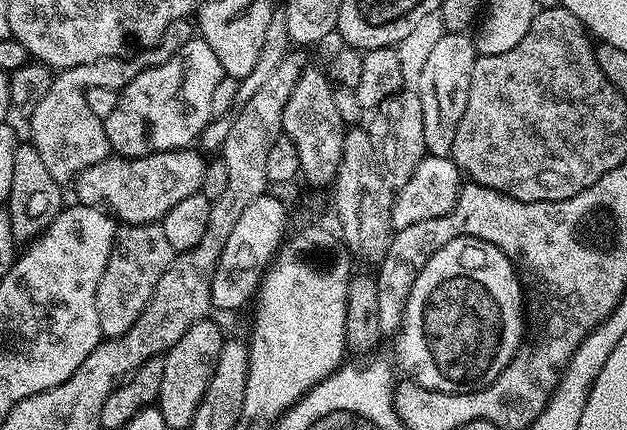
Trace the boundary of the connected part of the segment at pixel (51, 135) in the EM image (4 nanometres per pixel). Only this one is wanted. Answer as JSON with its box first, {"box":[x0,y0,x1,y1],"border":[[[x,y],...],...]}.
{"box":[27,18,194,183],"border":[[[180,18],[167,24],[167,32],[163,32],[161,39],[147,50],[139,50],[132,56],[123,58],[104,58],[91,64],[79,64],[70,70],[60,71],[54,77],[47,96],[39,100],[39,108],[28,115],[27,122],[29,134],[33,137],[30,138],[32,145],[36,146],[47,172],[51,172],[56,182],[72,183],[78,174],[91,168],[91,164],[99,164],[99,160],[108,158],[111,154],[104,121],[95,116],[91,108],[87,108],[86,89],[90,86],[120,87],[127,78],[125,70],[136,72],[163,64],[194,36],[194,23],[189,18]]]}

